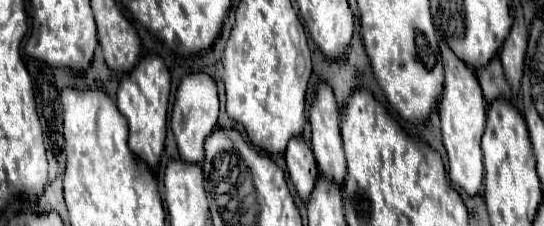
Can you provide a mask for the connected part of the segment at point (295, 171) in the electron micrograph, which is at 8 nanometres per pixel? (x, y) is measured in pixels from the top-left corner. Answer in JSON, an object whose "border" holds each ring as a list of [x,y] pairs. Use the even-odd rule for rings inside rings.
{"border":[[[294,136],[294,140],[290,140],[286,148],[286,164],[296,192],[300,194],[300,198],[308,200],[320,172],[318,164],[314,164],[314,154],[310,146],[300,136]]]}

